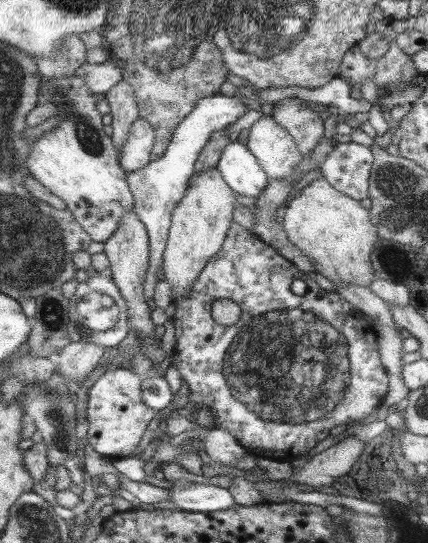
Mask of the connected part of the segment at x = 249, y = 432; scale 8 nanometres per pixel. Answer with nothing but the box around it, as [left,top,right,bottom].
[171,222,389,461]

